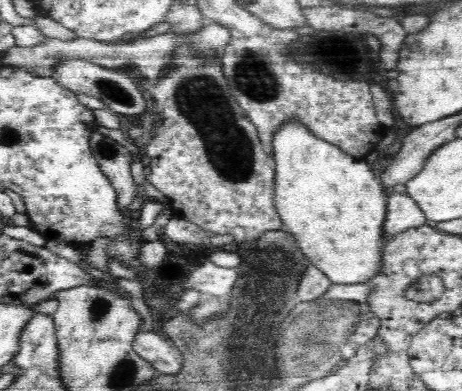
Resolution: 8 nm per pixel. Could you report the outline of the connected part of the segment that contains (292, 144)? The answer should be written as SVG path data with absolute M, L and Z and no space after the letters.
M296 121L280 126L272 149L275 168L273 203L310 264L328 275L335 285L366 283L366 280L378 275L382 271L382 248L385 245L383 226L387 216L387 196L374 174L372 160L353 158L340 148L314 137Z

